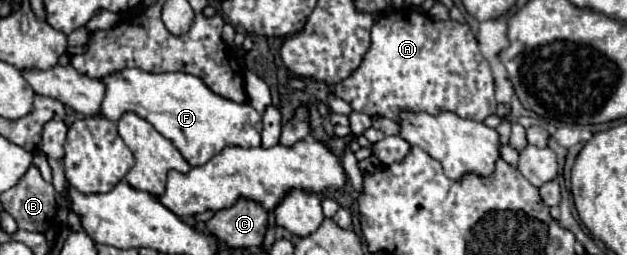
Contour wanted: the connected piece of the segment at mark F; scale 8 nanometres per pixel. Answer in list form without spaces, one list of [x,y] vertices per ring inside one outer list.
[[[123,68],[105,76],[105,96],[99,116],[117,122],[123,112],[135,112],[171,140],[191,166],[205,164],[225,146],[261,146],[261,114],[251,104],[237,104],[211,92],[203,80],[187,72],[143,72],[141,68]]]

